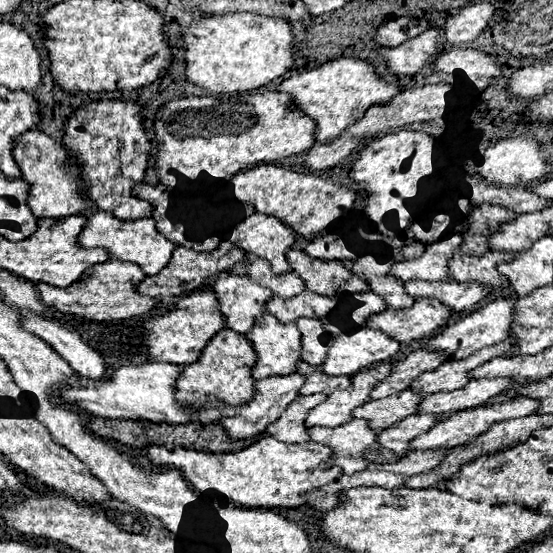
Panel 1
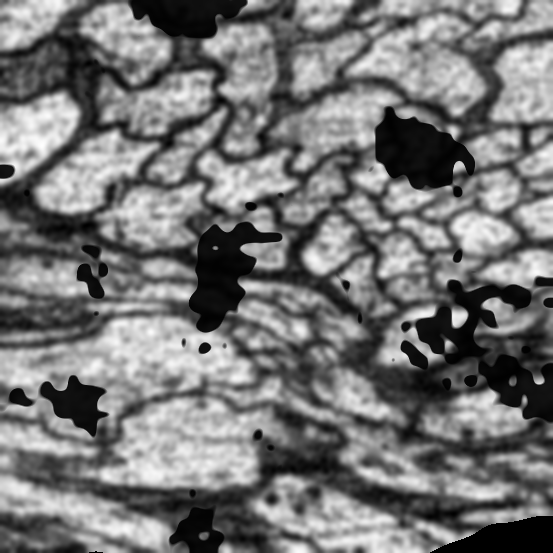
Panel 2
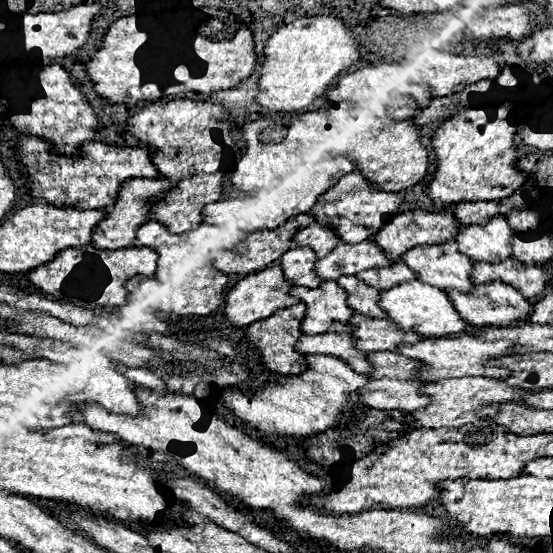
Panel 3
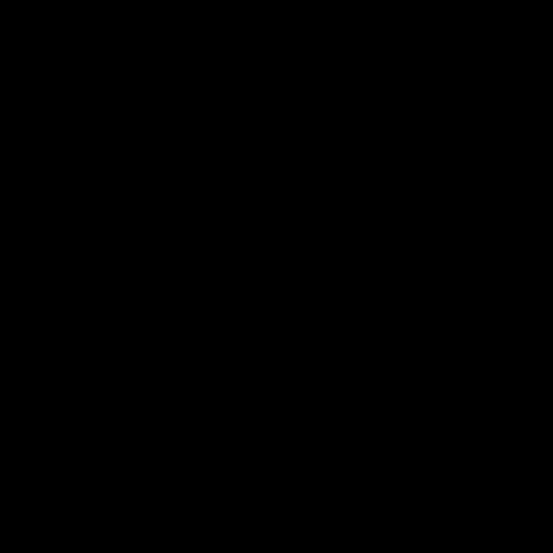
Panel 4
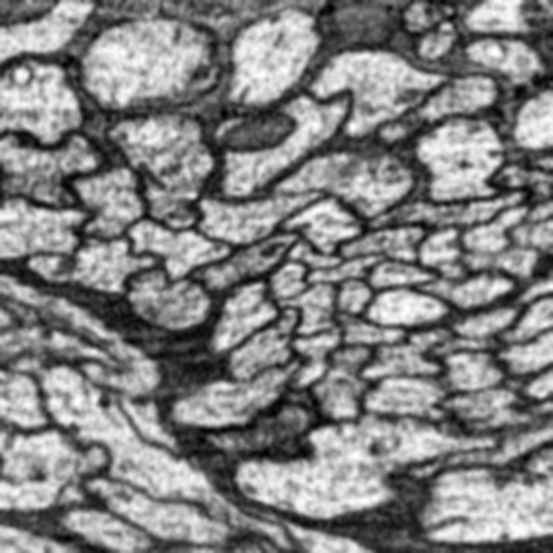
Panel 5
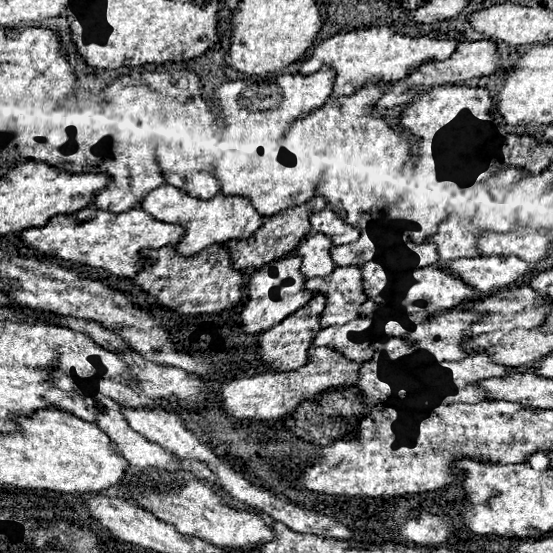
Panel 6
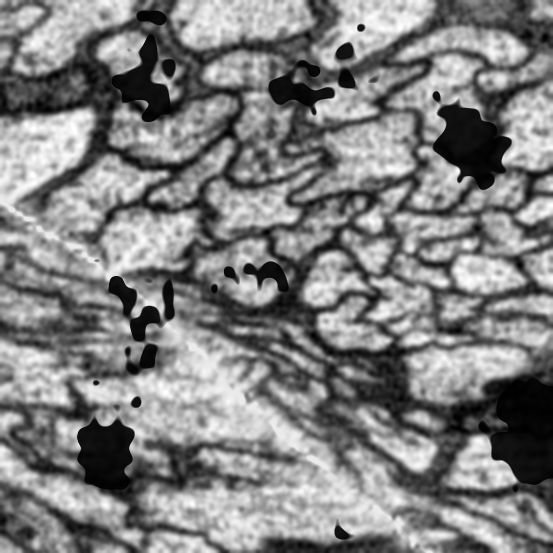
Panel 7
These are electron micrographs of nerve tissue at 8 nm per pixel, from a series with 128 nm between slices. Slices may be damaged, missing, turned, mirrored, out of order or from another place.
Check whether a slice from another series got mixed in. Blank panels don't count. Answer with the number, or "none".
none

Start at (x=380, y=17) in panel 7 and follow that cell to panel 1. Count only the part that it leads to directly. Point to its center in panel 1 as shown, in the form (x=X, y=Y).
(x=240, y=53)

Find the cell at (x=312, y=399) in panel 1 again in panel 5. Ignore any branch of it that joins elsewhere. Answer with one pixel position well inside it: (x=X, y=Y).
(x=340, y=394)

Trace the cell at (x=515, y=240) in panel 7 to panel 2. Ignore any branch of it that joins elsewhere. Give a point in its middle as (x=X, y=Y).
(x=499, y=190)

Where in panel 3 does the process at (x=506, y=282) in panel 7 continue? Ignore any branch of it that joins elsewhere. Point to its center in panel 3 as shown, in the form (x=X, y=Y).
(x=427, y=311)

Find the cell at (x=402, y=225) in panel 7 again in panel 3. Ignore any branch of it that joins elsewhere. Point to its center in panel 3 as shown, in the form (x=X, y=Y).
(x=348, y=258)

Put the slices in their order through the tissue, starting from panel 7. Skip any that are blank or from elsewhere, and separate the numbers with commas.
7, 2, 3, 6, 5, 1

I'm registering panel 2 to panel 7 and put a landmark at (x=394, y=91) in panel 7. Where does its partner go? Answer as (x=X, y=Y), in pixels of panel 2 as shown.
(x=393, y=45)

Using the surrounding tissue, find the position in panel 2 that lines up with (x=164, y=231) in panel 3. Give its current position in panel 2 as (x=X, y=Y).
(x=204, y=167)

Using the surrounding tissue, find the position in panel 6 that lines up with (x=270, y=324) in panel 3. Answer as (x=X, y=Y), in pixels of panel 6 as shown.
(x=305, y=313)

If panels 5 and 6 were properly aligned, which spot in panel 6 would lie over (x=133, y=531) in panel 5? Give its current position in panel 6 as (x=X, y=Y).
(x=120, y=509)

